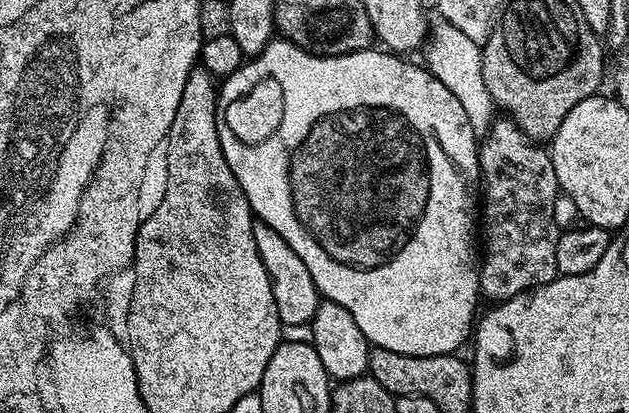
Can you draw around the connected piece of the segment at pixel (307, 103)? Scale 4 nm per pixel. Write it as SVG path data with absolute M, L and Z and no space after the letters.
M274 37L261 54L242 62L239 69L231 72L231 76L220 83L217 95L217 131L223 156L231 172L235 172L235 180L239 180L256 221L279 232L279 236L283 236L283 240L295 248L299 260L307 264L307 272L311 272L311 280L315 280L315 288L322 299L343 304L343 308L355 316L359 332L363 332L365 339L373 346L391 348L391 352L403 352L407 356L439 356L460 351L464 342L466 345L478 313L481 271L479 246L473 243L473 217L479 214L479 136L471 128L471 120L467 120L463 104L459 104L459 100L455 100L449 89L424 65L416 66L409 60L408 57L381 48L328 56L310 54L286 38Z

